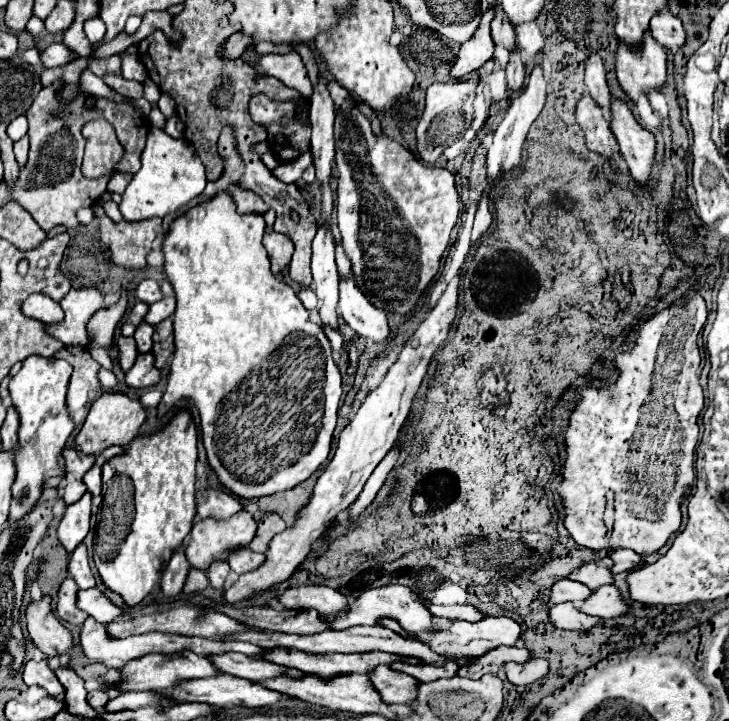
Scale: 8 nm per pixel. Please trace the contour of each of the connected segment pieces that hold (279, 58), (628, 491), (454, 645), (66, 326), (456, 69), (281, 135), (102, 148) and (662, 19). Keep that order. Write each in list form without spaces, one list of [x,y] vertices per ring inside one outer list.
[[[290,51],[284,55],[280,55],[280,53],[260,55],[256,65],[262,75],[278,77],[284,85],[298,89],[302,93],[302,97],[306,97],[306,99],[312,97],[311,81],[308,79],[306,67],[296,51]]]
[[[700,295],[676,299],[670,309],[656,313],[638,327],[634,349],[616,355],[614,363],[620,369],[616,383],[602,391],[586,387],[580,393],[580,403],[566,431],[568,457],[564,463],[564,481],[558,487],[566,505],[564,525],[578,545],[594,551],[624,547],[648,555],[664,547],[668,537],[678,531],[682,519],[680,503],[694,483],[692,455],[698,443],[698,415],[704,405],[704,393],[698,383],[700,353],[696,345],[704,321],[706,303]]]
[[[486,617],[482,621],[470,623],[470,621],[454,621],[452,627],[448,629],[440,629],[436,633],[404,633],[404,629],[396,629],[394,625],[390,625],[392,631],[404,635],[404,637],[414,637],[418,641],[424,641],[432,647],[432,651],[440,653],[440,655],[448,655],[448,657],[464,657],[464,655],[484,655],[496,647],[502,645],[512,645],[516,647],[518,641],[522,641],[522,627],[508,617]]]
[[[94,287],[70,289],[70,293],[60,303],[60,307],[64,309],[64,321],[56,325],[48,325],[48,331],[60,341],[64,341],[66,345],[84,347],[88,343],[86,339],[88,317],[92,317],[96,309],[106,307],[100,291]]]
[[[488,9],[480,21],[478,31],[470,41],[466,41],[454,61],[452,77],[464,77],[480,69],[494,55],[494,41],[490,37],[490,23],[494,19],[494,9]]]
[[[256,95],[250,101],[252,117],[256,123],[268,129],[270,151],[288,163],[300,157],[310,145],[310,127],[308,123],[294,121],[294,103],[274,103],[264,95]]]
[[[96,119],[84,125],[82,129],[86,137],[86,153],[84,153],[84,177],[98,179],[102,175],[114,175],[118,161],[124,157],[124,147],[116,139],[114,127],[108,121]]]
[[[668,11],[652,17],[650,33],[660,45],[664,45],[670,51],[678,51],[686,43],[686,31],[684,31],[682,21]]]

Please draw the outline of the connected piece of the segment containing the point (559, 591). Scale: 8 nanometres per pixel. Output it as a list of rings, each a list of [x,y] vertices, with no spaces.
[[[562,579],[552,587],[552,603],[578,603],[578,601],[586,601],[592,595],[592,591],[584,585],[584,583],[576,583],[570,579]]]

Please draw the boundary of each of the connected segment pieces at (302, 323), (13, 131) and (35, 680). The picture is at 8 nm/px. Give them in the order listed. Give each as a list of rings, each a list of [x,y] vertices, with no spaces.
[[[218,193],[212,201],[204,201],[196,205],[194,209],[190,209],[186,215],[178,217],[178,221],[172,223],[168,237],[164,239],[164,257],[166,257],[164,269],[176,293],[176,313],[172,317],[176,351],[172,355],[166,393],[160,401],[158,417],[164,419],[168,413],[174,413],[184,405],[194,405],[202,421],[202,437],[204,437],[206,455],[208,455],[208,465],[216,473],[218,483],[240,499],[254,499],[254,497],[264,497],[264,495],[274,495],[280,491],[294,489],[296,485],[306,481],[328,459],[342,387],[340,387],[340,371],[332,359],[332,347],[330,347],[328,337],[324,335],[324,329],[318,323],[310,321],[310,313],[304,309],[296,291],[272,275],[270,259],[262,243],[262,237],[266,233],[266,223],[262,215],[254,213],[240,215],[234,209],[236,207],[234,207],[232,197],[228,197],[228,193]]]
[[[26,115],[16,117],[16,119],[14,119],[14,121],[8,125],[6,133],[8,133],[8,137],[10,137],[12,141],[22,139],[22,137],[28,133],[28,119],[26,119]]]
[[[30,659],[24,669],[22,669],[22,679],[26,685],[38,685],[44,687],[50,695],[60,695],[64,693],[64,687],[60,685],[60,681],[56,679],[54,671],[48,667],[48,661],[34,661]]]

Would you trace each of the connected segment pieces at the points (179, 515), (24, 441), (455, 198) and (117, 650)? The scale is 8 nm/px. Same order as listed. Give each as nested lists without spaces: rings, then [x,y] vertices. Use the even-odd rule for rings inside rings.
[[[180,411],[164,429],[150,437],[136,437],[126,453],[112,457],[102,469],[102,519],[104,527],[100,539],[94,539],[94,565],[100,573],[102,583],[116,595],[122,597],[126,607],[138,607],[150,591],[156,587],[154,577],[170,561],[170,557],[184,545],[186,535],[192,529],[196,517],[196,427],[188,411]],[[130,485],[134,487],[134,521],[130,519],[130,533],[124,541],[118,541],[118,523],[132,517]]]
[[[30,355],[22,361],[22,369],[10,379],[10,395],[12,395],[12,405],[16,405],[20,413],[20,433],[18,433],[18,447],[20,453],[16,455],[16,481],[12,485],[12,505],[10,505],[10,517],[8,523],[18,523],[24,515],[28,515],[38,499],[42,497],[44,483],[48,479],[48,471],[60,471],[64,465],[62,451],[66,447],[66,441],[74,429],[72,417],[66,411],[66,387],[72,375],[70,363],[54,357],[42,357],[42,355]]]
[[[344,103],[342,107],[342,113],[336,115],[336,127],[334,127],[334,135],[336,135],[336,167],[340,169],[340,177],[338,177],[338,229],[340,229],[340,235],[342,235],[342,247],[344,247],[344,253],[346,257],[350,259],[352,263],[352,275],[354,275],[354,281],[356,285],[362,289],[362,293],[368,297],[368,301],[378,307],[378,309],[384,309],[388,313],[396,313],[396,315],[410,315],[416,307],[416,273],[420,273],[420,297],[422,293],[428,289],[428,285],[432,283],[432,279],[436,277],[438,269],[440,269],[440,259],[448,247],[448,241],[450,241],[450,231],[452,227],[458,223],[458,215],[460,215],[460,195],[458,195],[458,189],[456,189],[456,181],[454,181],[454,175],[448,171],[448,169],[440,169],[440,167],[426,167],[422,161],[418,161],[410,151],[408,147],[392,141],[390,137],[382,135],[382,137],[376,137],[372,133],[372,127],[370,127],[370,121],[358,111],[352,107],[352,103]]]
[[[88,617],[82,623],[80,629],[80,645],[86,653],[86,657],[102,661],[110,667],[122,667],[124,663],[132,661],[132,659],[140,659],[144,655],[150,653],[160,653],[160,655],[178,655],[182,651],[192,651],[196,655],[220,655],[222,651],[234,651],[234,653],[244,653],[250,657],[262,657],[266,649],[256,647],[252,643],[244,643],[244,641],[216,641],[216,639],[202,639],[202,637],[184,637],[184,635],[164,635],[164,633],[144,633],[144,635],[134,635],[128,639],[110,639],[106,633],[106,625],[94,621],[92,617]]]

